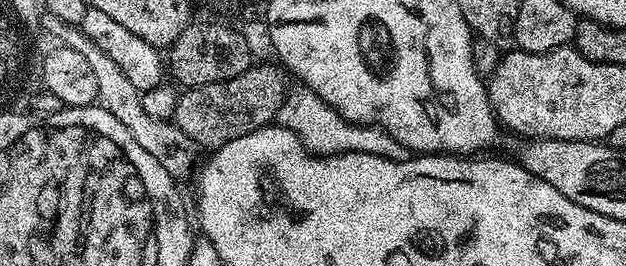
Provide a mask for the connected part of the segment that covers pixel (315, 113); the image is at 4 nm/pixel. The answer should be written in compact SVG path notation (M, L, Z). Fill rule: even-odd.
M303 87L289 88L284 95L282 107L276 115L276 121L282 127L294 131L298 139L307 147L309 153L327 155L330 153L365 153L382 155L382 159L406 161L410 151L394 135L390 135L379 125L356 125L348 121L334 107L327 105L313 89Z

